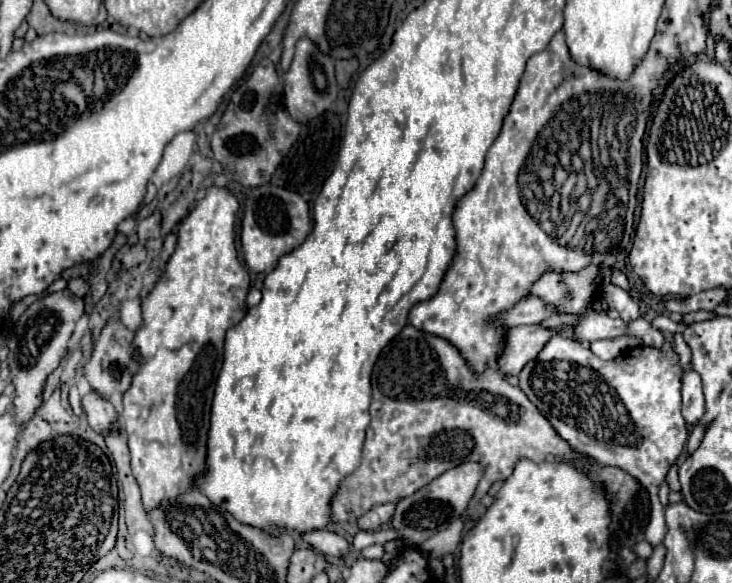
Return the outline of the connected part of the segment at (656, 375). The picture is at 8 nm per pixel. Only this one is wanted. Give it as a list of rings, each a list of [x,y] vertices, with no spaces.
[[[554,335],[546,347],[526,363],[518,379],[518,387],[574,451],[602,465],[616,465],[646,487],[652,501],[646,541],[656,547],[666,535],[664,507],[658,501],[658,489],[688,439],[688,427],[680,413],[680,361],[674,347],[670,343],[662,349],[632,347],[616,359],[602,361],[576,339]]]

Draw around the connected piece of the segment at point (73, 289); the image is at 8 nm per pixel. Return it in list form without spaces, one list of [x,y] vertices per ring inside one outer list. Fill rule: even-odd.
[[[72,279],[68,285],[68,291],[78,297],[84,297],[90,291],[90,283],[86,279]]]

